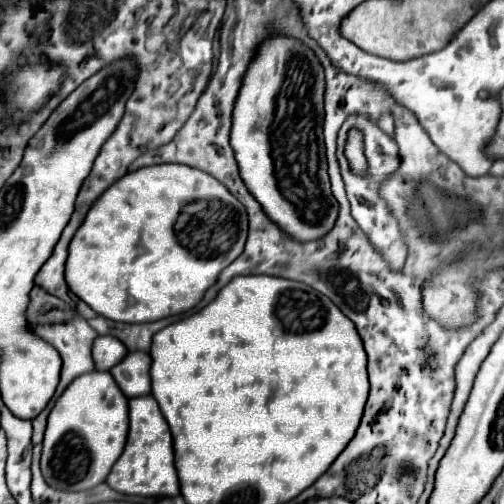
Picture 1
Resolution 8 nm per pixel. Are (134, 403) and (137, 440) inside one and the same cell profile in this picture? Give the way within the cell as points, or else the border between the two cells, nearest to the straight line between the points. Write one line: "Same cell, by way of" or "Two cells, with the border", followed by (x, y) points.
Same cell, by way of (134, 422)

